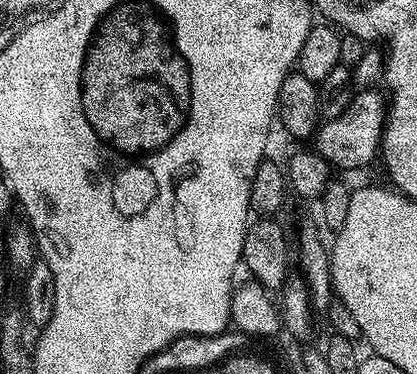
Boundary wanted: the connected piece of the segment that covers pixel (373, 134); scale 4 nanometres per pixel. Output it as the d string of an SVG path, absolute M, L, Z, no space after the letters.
M358 89L353 95L351 104L339 116L322 121L315 135L315 151L323 160L341 170L361 170L369 166L378 157L381 148L381 137L385 131L387 117L387 98L380 89Z

